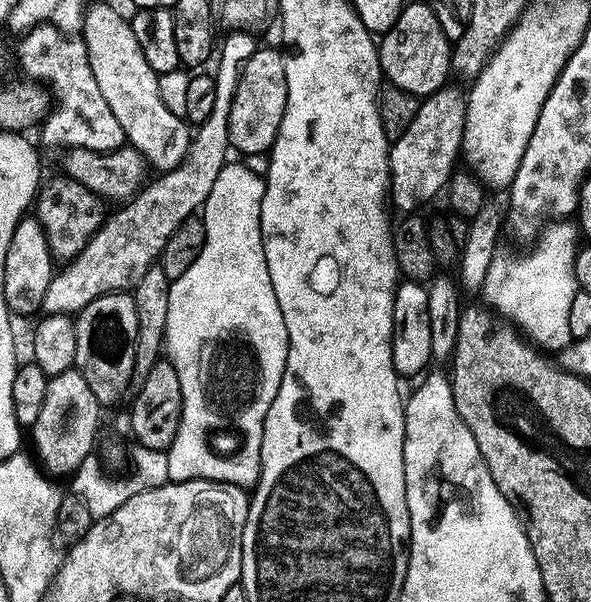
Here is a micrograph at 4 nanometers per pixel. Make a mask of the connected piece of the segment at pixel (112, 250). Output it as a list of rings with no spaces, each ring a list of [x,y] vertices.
[[[232,30],[229,31],[227,35],[228,37],[226,37],[225,40],[223,37],[223,39],[221,39],[218,44],[218,59],[215,61],[215,64],[217,64],[216,69],[214,69],[214,75],[216,77],[216,85],[214,86],[214,106],[210,109],[210,115],[207,116],[206,122],[195,125],[194,131],[191,133],[190,139],[188,141],[188,153],[185,154],[185,156],[182,158],[182,162],[180,165],[178,165],[178,167],[172,168],[169,170],[169,172],[157,175],[158,178],[153,182],[153,184],[151,184],[151,182],[145,183],[143,187],[141,187],[140,191],[137,192],[131,200],[127,201],[127,203],[125,203],[123,206],[117,207],[120,209],[118,209],[117,212],[113,214],[113,216],[109,215],[107,219],[105,219],[104,223],[100,225],[99,230],[97,230],[97,232],[89,238],[88,245],[86,245],[83,250],[78,253],[78,255],[67,261],[67,263],[63,265],[64,269],[62,269],[61,272],[59,269],[59,271],[53,275],[50,286],[46,286],[46,296],[44,298],[44,305],[42,307],[43,311],[47,313],[47,315],[67,316],[69,314],[79,314],[79,312],[82,311],[87,306],[87,304],[94,302],[94,298],[98,298],[102,294],[106,294],[107,292],[123,292],[125,290],[131,289],[138,283],[138,281],[140,281],[142,274],[146,274],[146,270],[153,268],[157,261],[159,261],[162,250],[170,238],[170,234],[174,234],[174,230],[178,230],[178,226],[185,218],[199,213],[201,209],[203,209],[206,198],[210,194],[211,188],[214,186],[214,178],[218,178],[218,170],[222,170],[226,161],[229,159],[228,152],[230,153],[230,145],[228,143],[228,123],[230,122],[230,102],[234,102],[234,90],[238,86],[238,78],[242,74],[242,66],[245,62],[248,61],[248,59],[252,57],[253,54],[256,53],[258,47],[258,41],[256,41],[257,37],[251,32],[237,32]]]

